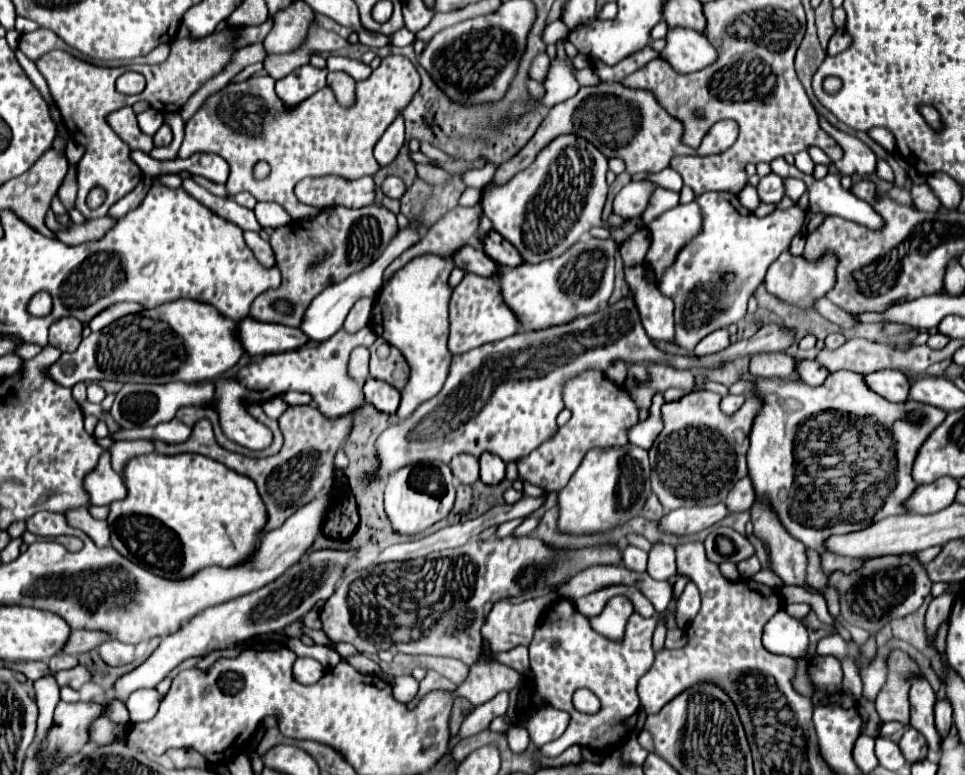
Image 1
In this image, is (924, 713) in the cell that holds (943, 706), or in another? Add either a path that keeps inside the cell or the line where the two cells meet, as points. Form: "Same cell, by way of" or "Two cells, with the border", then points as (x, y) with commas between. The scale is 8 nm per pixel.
Two cells, with the border (938, 699), (936, 706), (934, 707), (935, 726), (942, 742)

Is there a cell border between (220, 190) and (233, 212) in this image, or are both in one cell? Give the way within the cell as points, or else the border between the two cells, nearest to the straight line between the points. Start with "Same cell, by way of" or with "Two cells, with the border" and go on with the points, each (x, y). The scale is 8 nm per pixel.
Two cells, with the border (192, 178), (198, 185), (200, 185), (200, 187), (207, 189), (210, 193), (212, 193), (212, 195), (218, 197), (227, 196)

